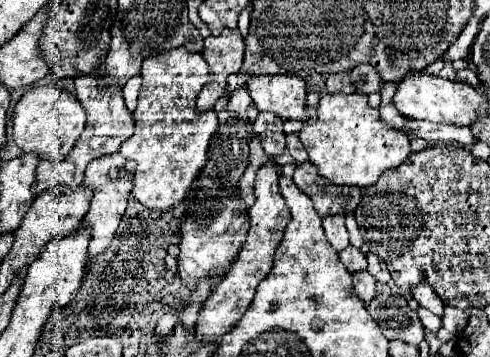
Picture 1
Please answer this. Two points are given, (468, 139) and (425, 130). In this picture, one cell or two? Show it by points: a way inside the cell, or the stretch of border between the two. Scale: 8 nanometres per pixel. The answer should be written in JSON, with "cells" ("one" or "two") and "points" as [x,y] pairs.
{"cells":"one","points":[[466,138],[427,135]]}

